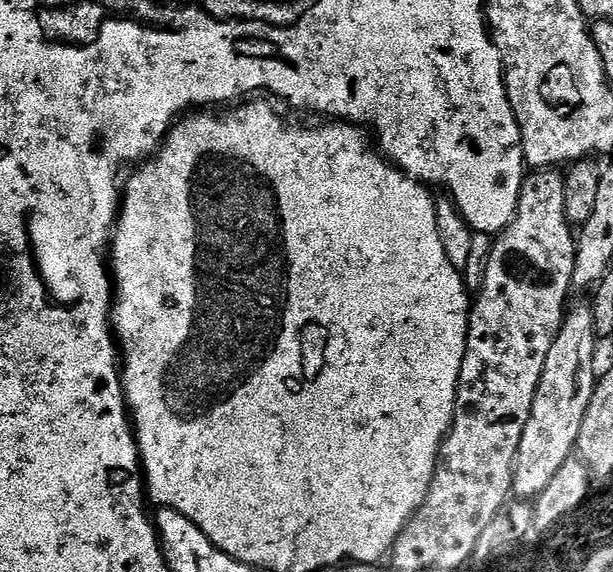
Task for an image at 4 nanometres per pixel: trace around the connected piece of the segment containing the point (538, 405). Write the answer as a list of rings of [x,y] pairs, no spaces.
[[[572,303],[566,309],[557,338],[553,338],[553,346],[549,346],[549,358],[545,358],[545,370],[541,370],[541,382],[537,386],[537,394],[533,398],[531,417],[525,426],[525,434],[521,434],[521,446],[515,459],[515,482],[513,485],[514,495],[519,498],[537,497],[539,493],[546,490],[562,464],[573,456],[582,419],[585,418],[590,398],[593,396],[597,379],[597,371],[595,372],[597,337],[593,326],[593,314],[590,303],[574,304]]]

